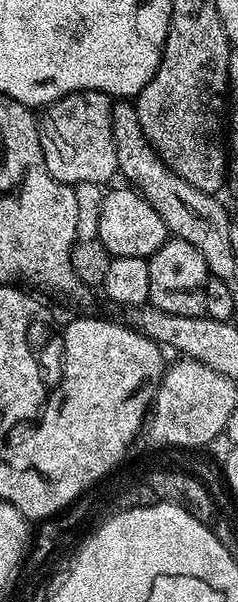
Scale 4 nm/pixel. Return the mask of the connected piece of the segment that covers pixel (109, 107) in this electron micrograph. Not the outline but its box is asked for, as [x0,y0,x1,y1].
[39,92,118,186]

